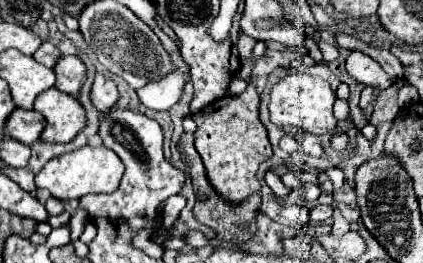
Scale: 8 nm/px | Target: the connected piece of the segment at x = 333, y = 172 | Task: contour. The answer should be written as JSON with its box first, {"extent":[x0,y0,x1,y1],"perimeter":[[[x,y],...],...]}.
{"extent":[325,166,345,191],"perimeter":[[[339,166],[331,167],[327,169],[325,173],[332,181],[335,191],[339,190],[343,186],[345,176],[344,176],[344,172],[341,167]]]}

